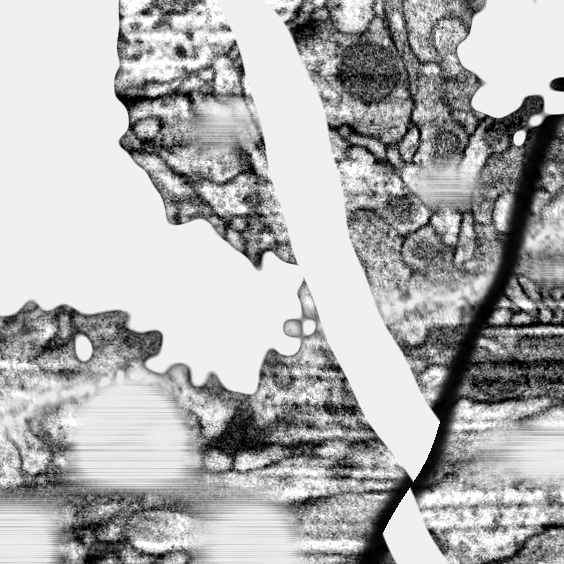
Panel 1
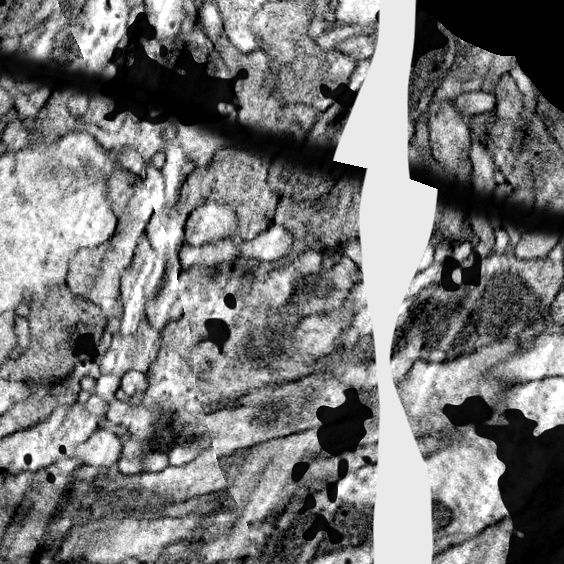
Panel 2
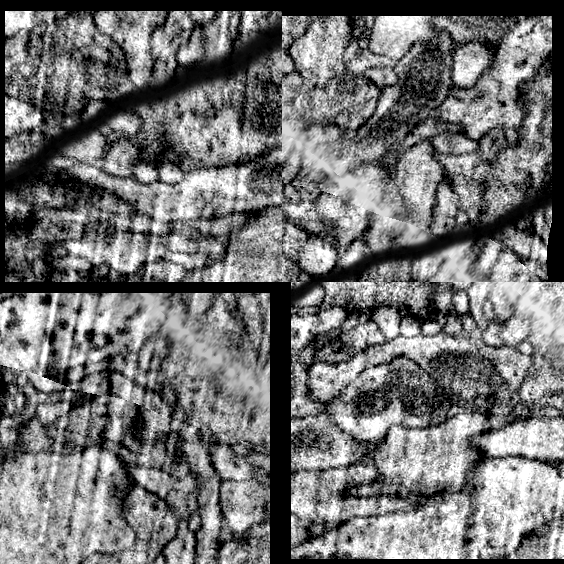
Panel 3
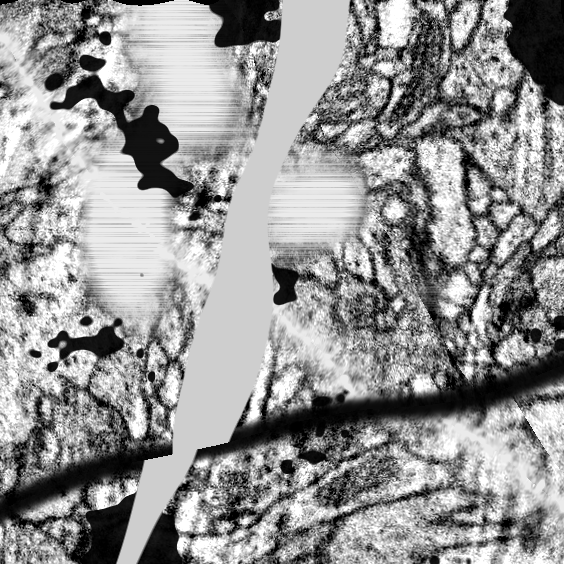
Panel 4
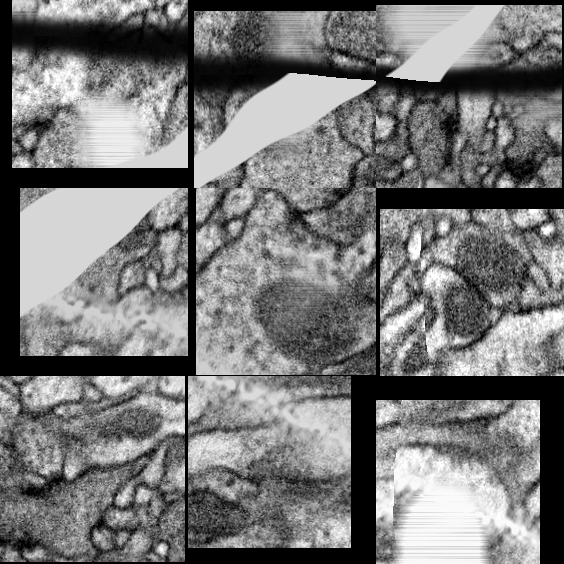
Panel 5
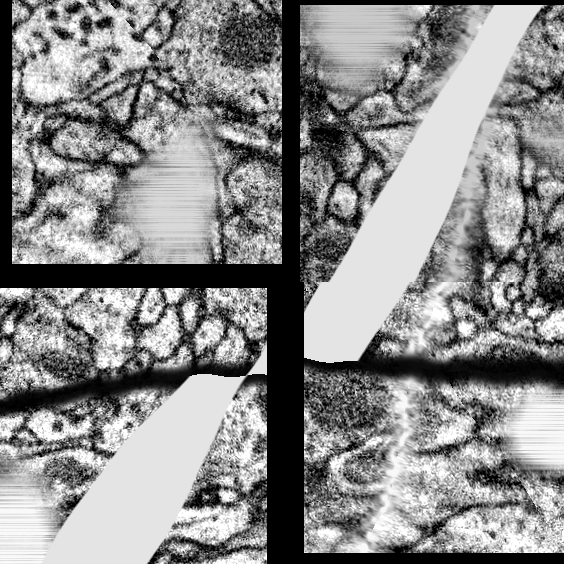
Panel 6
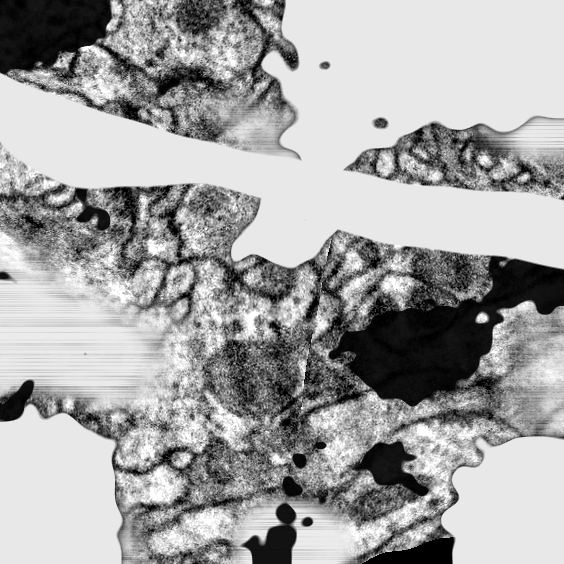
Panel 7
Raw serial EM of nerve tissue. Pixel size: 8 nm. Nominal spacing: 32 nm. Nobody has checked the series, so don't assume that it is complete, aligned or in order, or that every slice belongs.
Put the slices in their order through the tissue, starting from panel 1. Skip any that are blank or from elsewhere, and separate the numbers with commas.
1, 2, 3, 4, 6, 5, 7

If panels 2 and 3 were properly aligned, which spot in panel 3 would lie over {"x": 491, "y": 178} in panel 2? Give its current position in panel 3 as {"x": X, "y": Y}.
{"x": 454, "y": 217}

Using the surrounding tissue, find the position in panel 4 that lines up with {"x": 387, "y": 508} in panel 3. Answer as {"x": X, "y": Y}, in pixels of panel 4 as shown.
{"x": 482, "y": 536}

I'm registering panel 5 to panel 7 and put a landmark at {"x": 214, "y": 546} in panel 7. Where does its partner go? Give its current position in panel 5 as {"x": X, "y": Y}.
{"x": 218, "y": 473}

